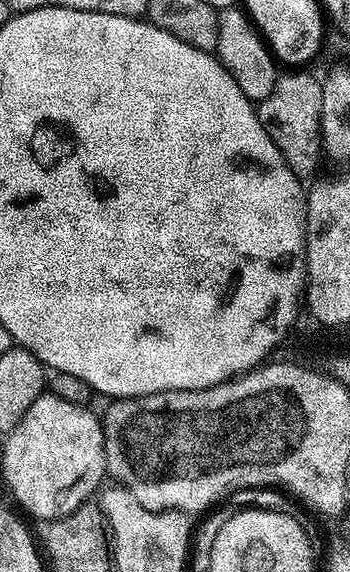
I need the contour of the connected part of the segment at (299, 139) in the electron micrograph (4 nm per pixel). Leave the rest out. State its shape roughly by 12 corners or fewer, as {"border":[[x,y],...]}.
{"border":[[281,74],[257,102],[272,143],[306,183],[324,161],[322,84]]}

